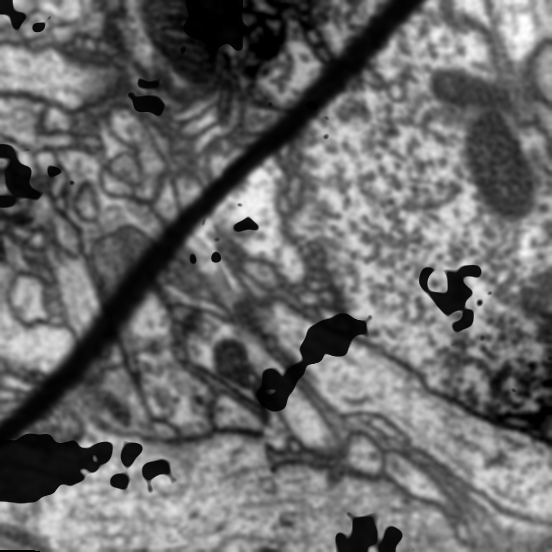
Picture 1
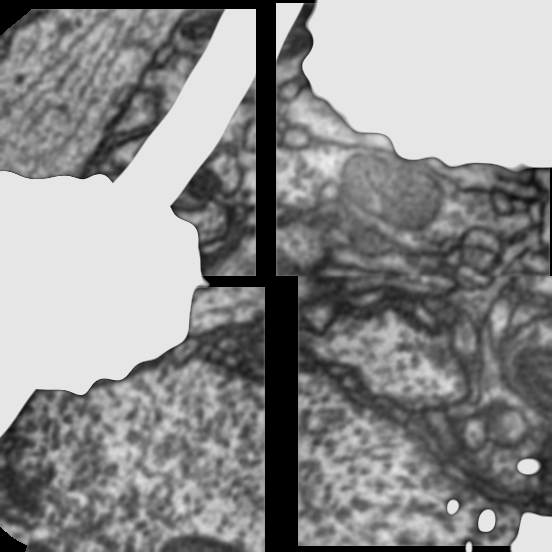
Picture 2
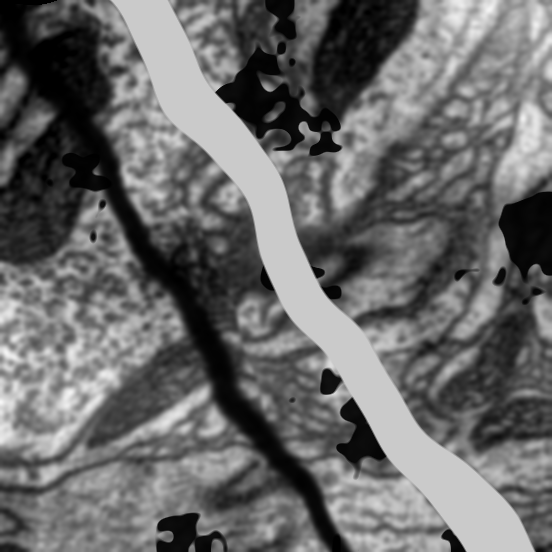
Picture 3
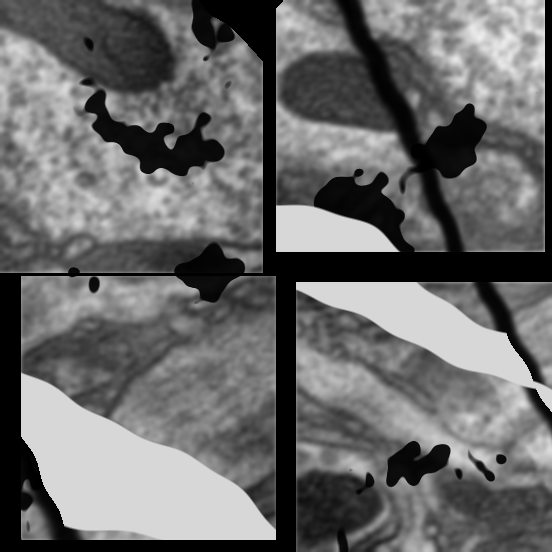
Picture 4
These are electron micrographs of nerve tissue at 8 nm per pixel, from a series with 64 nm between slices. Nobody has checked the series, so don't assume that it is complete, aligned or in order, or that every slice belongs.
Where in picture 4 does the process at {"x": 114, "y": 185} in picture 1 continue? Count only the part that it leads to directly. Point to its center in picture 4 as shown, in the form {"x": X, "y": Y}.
{"x": 343, "y": 322}

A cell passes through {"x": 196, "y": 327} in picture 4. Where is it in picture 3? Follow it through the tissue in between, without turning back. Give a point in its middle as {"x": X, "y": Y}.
{"x": 213, "y": 426}

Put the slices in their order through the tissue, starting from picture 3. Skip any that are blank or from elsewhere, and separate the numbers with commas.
3, 4, 2, 1

